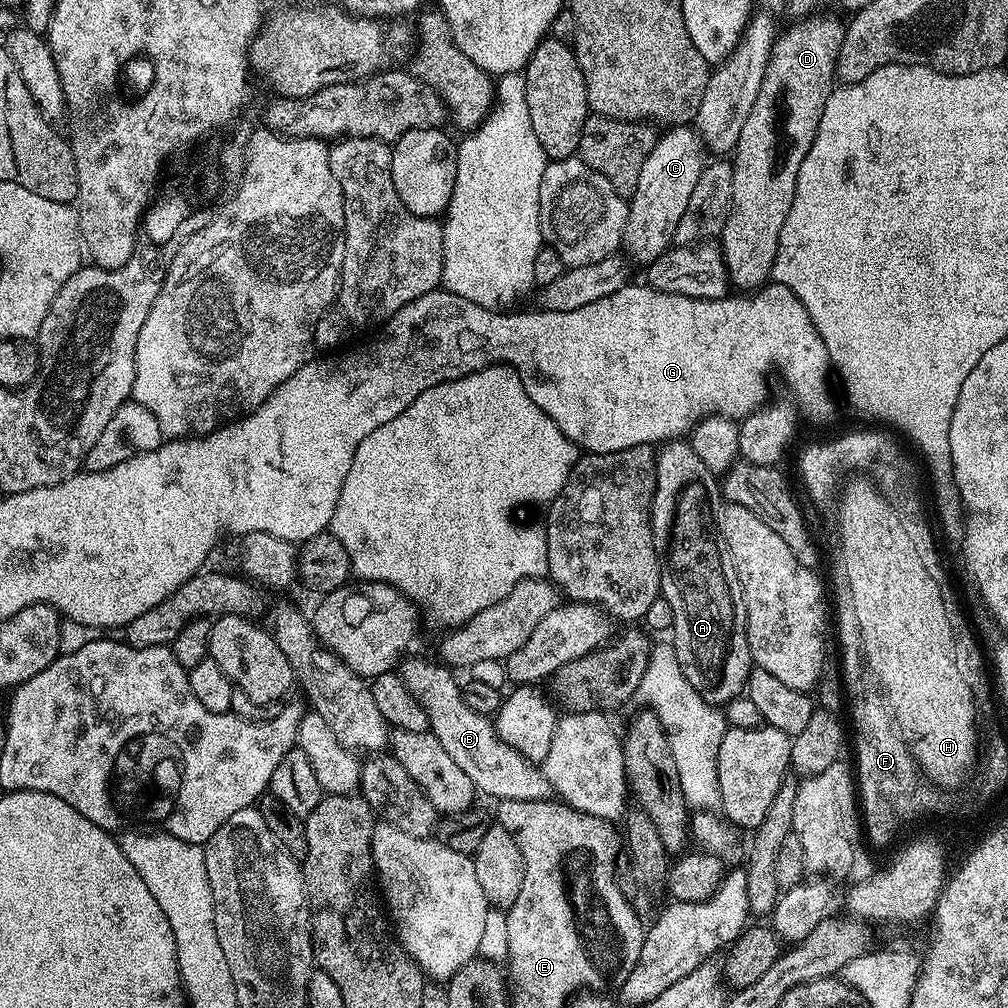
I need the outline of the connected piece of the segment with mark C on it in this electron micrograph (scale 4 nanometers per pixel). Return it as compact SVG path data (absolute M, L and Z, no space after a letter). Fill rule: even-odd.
M672 126L668 131L672 136L664 132L657 139L654 150L650 150L646 162L642 162L638 190L630 197L628 205L622 248L628 251L629 261L632 259L641 266L653 264L663 252L673 247L675 231L706 165L706 149L704 145L696 148L699 136L691 127L687 127L685 132L677 132Z

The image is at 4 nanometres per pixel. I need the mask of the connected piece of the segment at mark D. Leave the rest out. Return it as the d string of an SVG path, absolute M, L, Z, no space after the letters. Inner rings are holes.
M809 14L803 18L792 22L788 29L781 31L773 42L773 50L769 54L769 64L766 66L766 72L762 77L762 84L759 87L758 98L751 107L750 114L743 123L742 132L738 137L734 155L731 157L734 174L734 196L733 206L726 218L725 228L720 232L718 237L719 247L724 254L724 262L728 267L728 275L731 283L736 284L740 290L755 290L765 283L771 277L772 267L776 261L778 254L778 238L782 234L782 226L786 222L786 214L790 214L790 206L794 202L794 190L798 182L798 170L802 170L802 162L806 158L806 154L810 150L810 146L814 142L814 138L818 134L818 122L822 118L822 110L826 106L828 100L833 99L834 88L832 92L832 80L837 79L836 75L836 59L838 58L838 50L842 50L842 42L844 41L845 21L839 20L836 16L818 16L822 14Z

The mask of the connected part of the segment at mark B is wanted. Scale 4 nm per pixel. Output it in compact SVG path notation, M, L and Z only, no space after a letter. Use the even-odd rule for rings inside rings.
M409 655L401 659L398 665L398 675L418 698L422 710L426 710L426 718L431 732L458 767L466 773L466 778L476 787L477 793L493 796L493 801L502 800L547 800L553 795L552 783L548 781L543 771L537 765L518 754L514 746L500 739L496 733L495 723L489 717L478 714L466 706L461 681L456 681L451 667L443 663L435 664L432 660L423 660L420 656Z

